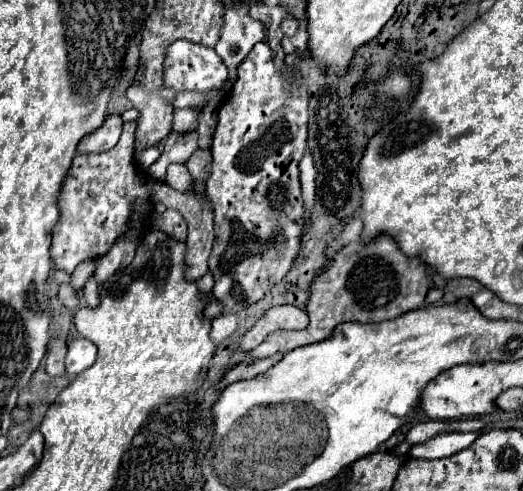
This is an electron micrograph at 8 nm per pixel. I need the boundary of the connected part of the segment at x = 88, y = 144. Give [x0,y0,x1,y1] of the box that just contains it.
[78,114,124,154]

